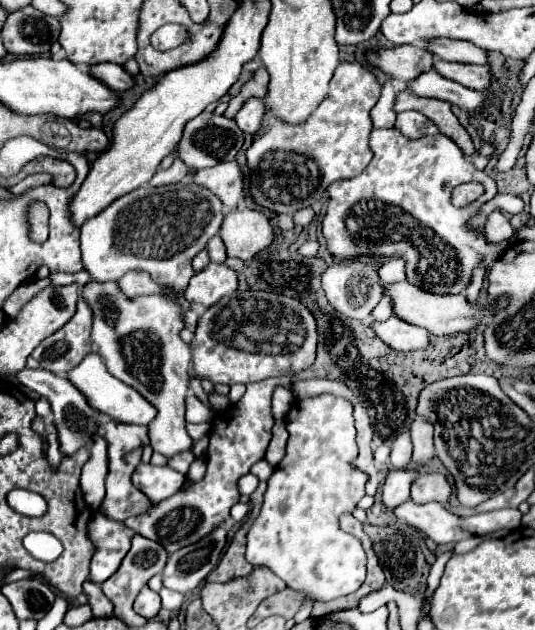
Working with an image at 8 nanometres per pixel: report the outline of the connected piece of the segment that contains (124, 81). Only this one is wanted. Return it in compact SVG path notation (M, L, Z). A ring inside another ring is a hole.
M99 63L95 67L89 67L89 73L95 79L101 79L101 83L105 83L113 91L125 91L133 87L133 77L125 73L121 65L115 65L115 63Z

